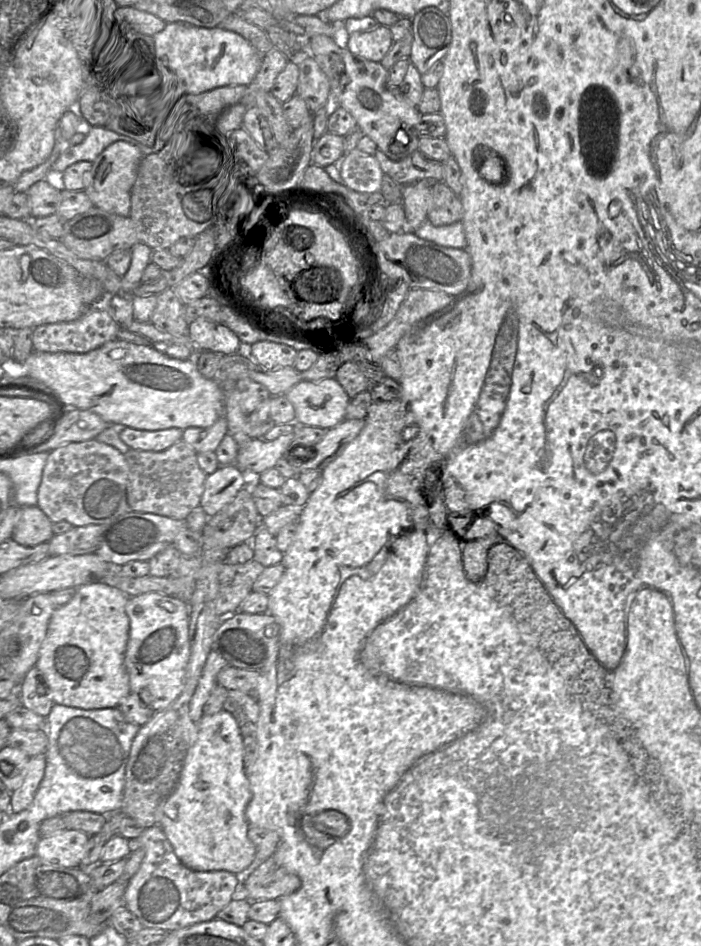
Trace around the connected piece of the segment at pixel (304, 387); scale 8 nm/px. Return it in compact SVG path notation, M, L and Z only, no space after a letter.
M334 378L300 381L286 393L295 410L298 426L327 431L345 419L349 397Z

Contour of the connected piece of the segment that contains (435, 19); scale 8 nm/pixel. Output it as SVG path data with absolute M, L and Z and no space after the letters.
M434 6L423 8L411 18L411 21L413 42L409 60L420 74L424 74L435 63L442 62L447 54L451 43L451 21L447 14Z

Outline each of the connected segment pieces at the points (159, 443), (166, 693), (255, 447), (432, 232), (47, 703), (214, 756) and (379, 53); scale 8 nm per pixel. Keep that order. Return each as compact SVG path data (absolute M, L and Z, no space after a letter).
M117 427L120 439L133 450L161 452L182 438L183 430L170 428L157 431Z
M148 592L128 598L129 638L125 666L130 690L154 712L173 703L181 694L190 657L189 608L177 597Z
M294 433L282 435L272 441L265 441L262 438L250 439L239 447L234 465L246 475L247 485L256 480L256 478L264 471L273 468L276 462L281 458L285 458L285 453L289 451L289 445L294 439Z
M426 220L414 231L419 238L434 242L440 246L466 249L467 239L462 221L445 226L433 226Z
M35 666L26 673L16 693L24 707L42 717L48 716L54 704L41 680L40 672Z
M225 710L213 715L203 715L196 726L196 741L188 749L176 788L156 811L156 825L162 828L177 858L189 869L224 870L244 875L251 869L256 848L248 838L246 807L252 798L252 792L245 773L240 729L233 715Z
M380 24L374 29L350 34L348 49L356 57L380 63L393 43L390 28Z

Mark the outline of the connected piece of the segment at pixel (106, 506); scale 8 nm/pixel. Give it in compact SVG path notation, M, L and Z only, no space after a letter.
M96 439L70 443L49 453L38 488L37 506L52 523L67 521L72 526L106 525L130 511L128 505L129 470L125 456Z

